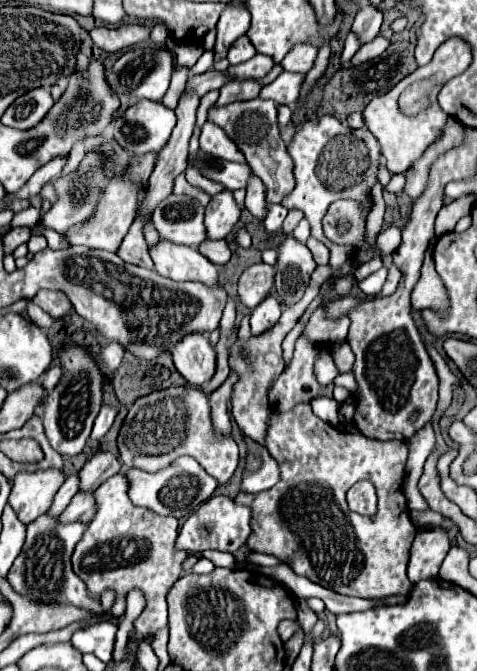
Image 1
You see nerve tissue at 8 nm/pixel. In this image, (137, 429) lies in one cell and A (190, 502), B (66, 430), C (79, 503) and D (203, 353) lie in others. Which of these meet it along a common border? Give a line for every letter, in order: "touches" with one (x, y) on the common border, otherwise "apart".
A: touches (173, 461)
B: apart
C: apart
D: touches (194, 386)

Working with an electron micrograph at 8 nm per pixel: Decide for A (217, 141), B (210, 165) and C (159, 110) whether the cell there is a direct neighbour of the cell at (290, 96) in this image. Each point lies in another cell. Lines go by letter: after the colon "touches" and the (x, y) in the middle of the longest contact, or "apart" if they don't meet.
A: apart
B: apart
C: apart

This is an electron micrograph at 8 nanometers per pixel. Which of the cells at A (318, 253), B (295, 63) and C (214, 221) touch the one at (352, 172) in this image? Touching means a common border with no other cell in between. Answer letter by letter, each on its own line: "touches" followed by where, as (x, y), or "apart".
A: touches (319, 240)
B: apart
C: apart

